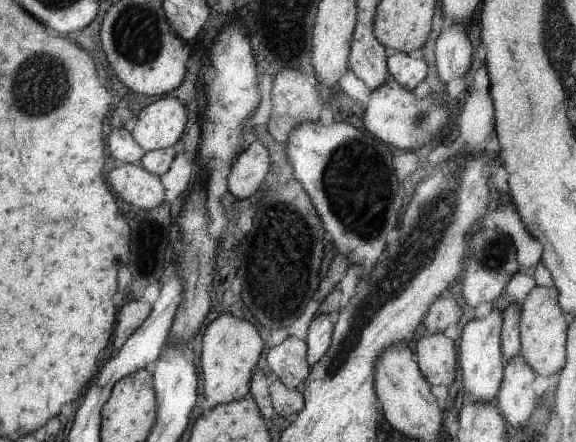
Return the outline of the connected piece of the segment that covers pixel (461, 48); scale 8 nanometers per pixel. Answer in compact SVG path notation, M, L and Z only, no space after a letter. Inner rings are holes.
M447 22L436 40L435 66L444 84L464 76L472 64L472 44L464 24Z

